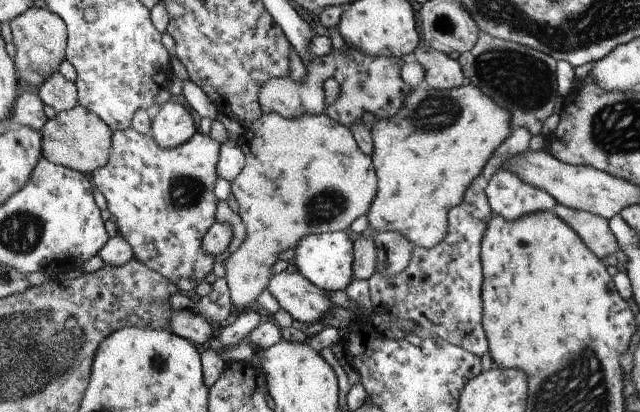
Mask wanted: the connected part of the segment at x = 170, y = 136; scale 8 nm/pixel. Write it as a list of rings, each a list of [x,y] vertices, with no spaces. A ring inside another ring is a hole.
[[[165,98],[152,114],[150,135],[162,148],[176,148],[197,132],[194,119],[182,104]]]

